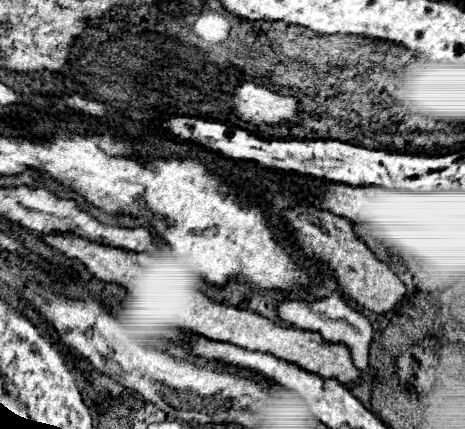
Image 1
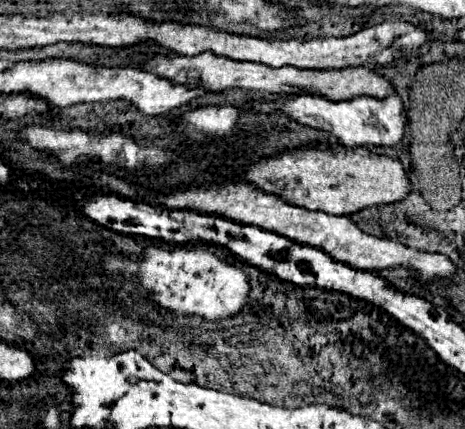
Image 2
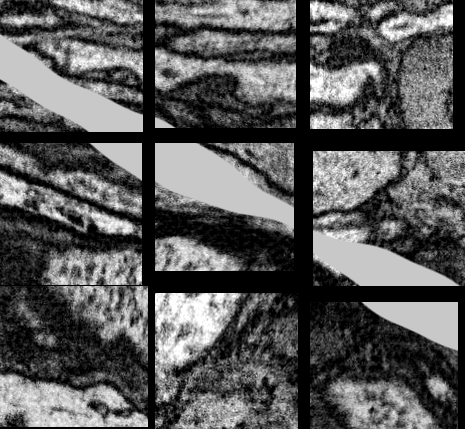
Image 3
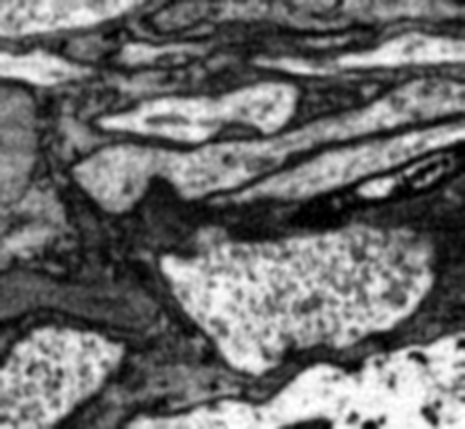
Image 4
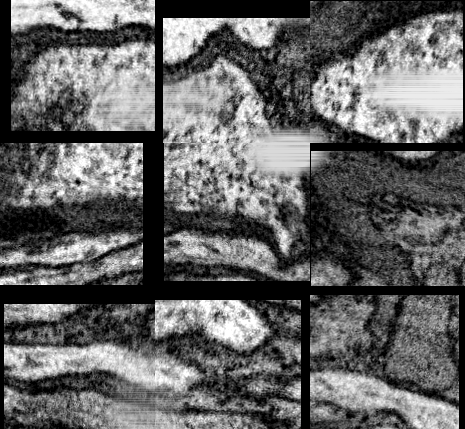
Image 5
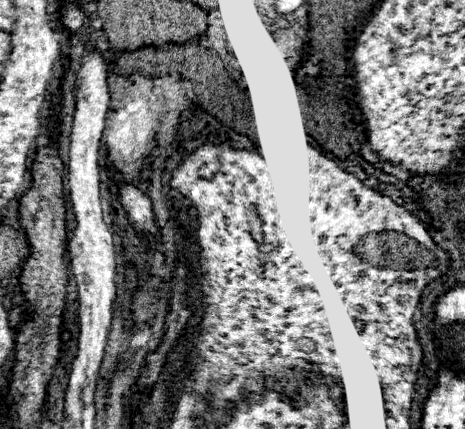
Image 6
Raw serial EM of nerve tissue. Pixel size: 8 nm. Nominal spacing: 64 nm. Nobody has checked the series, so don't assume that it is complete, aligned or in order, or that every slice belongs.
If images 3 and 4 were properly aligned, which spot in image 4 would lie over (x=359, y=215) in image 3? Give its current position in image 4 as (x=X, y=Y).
(x=102, y=230)

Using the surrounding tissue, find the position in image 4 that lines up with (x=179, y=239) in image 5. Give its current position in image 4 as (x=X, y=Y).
(x=273, y=164)

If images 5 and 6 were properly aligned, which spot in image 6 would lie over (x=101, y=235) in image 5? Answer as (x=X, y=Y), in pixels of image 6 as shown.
(x=195, y=345)

